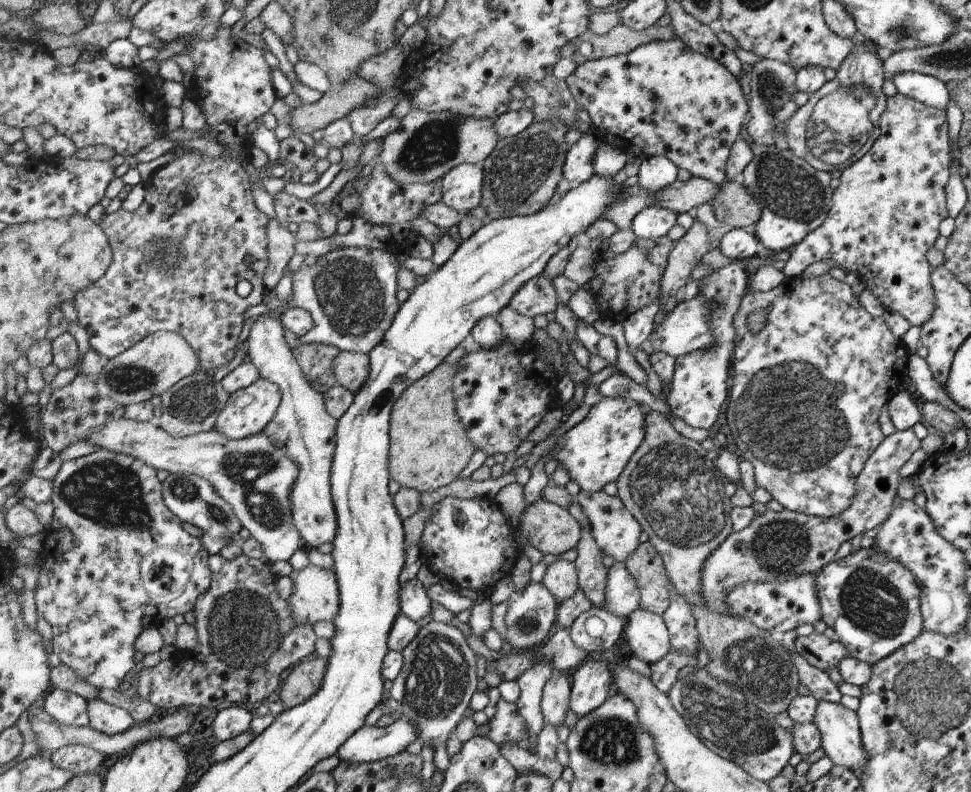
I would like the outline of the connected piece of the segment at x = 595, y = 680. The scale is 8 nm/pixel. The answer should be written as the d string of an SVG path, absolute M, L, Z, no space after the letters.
M605 658L586 660L573 674L570 708L583 717L606 702L612 686L612 670Z

